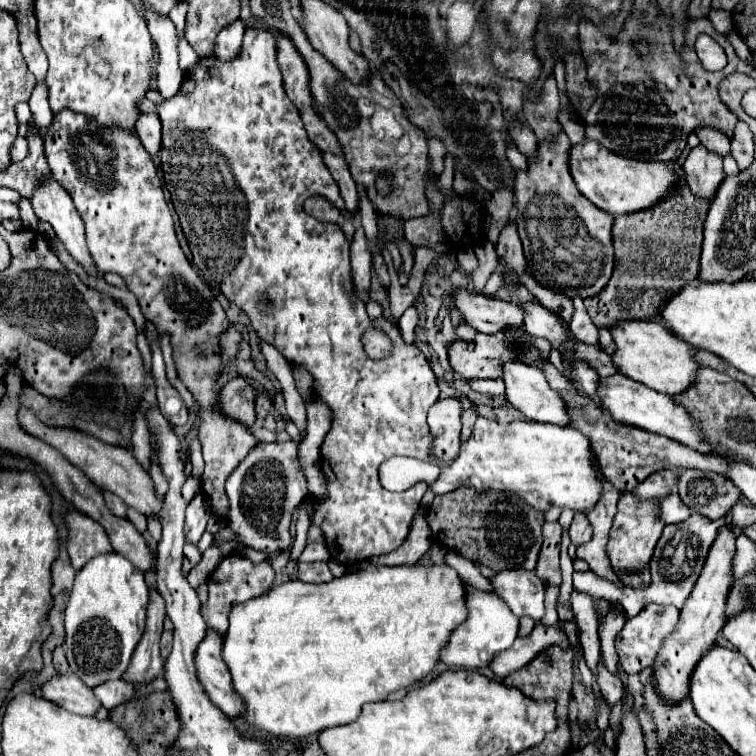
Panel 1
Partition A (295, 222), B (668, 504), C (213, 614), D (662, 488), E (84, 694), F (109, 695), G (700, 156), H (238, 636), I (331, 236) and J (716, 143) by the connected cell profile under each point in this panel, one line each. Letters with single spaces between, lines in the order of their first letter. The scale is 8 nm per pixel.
A I
B
C
D
E
F
G
H
J

